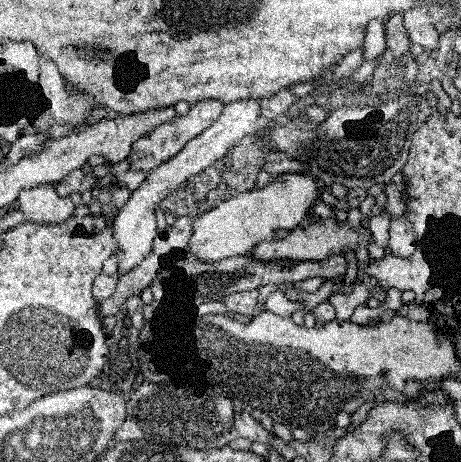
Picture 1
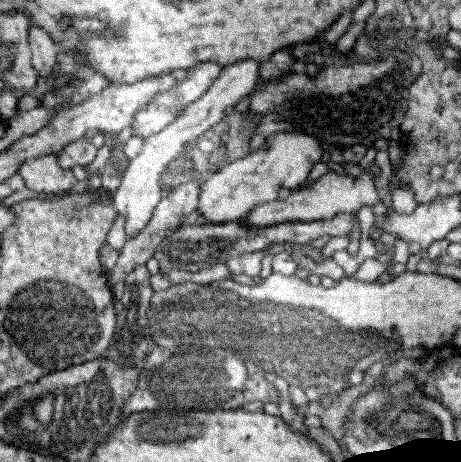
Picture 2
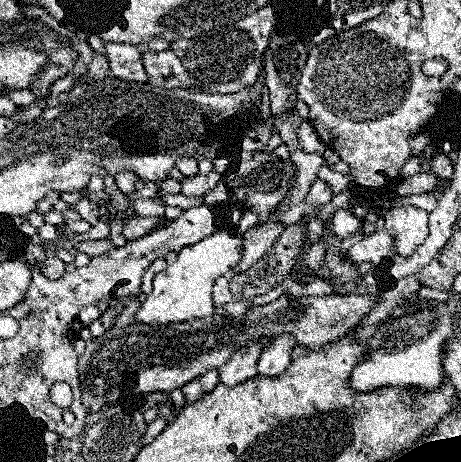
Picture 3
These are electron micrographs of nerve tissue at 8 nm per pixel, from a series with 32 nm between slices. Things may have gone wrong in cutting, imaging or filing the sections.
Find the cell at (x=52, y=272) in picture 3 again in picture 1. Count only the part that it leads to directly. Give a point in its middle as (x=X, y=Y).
(x=403, y=239)

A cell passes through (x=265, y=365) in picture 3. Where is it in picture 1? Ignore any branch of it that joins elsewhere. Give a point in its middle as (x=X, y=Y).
(x=155, y=149)

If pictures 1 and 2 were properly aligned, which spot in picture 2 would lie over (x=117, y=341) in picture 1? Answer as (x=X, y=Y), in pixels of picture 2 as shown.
(x=125, y=310)

